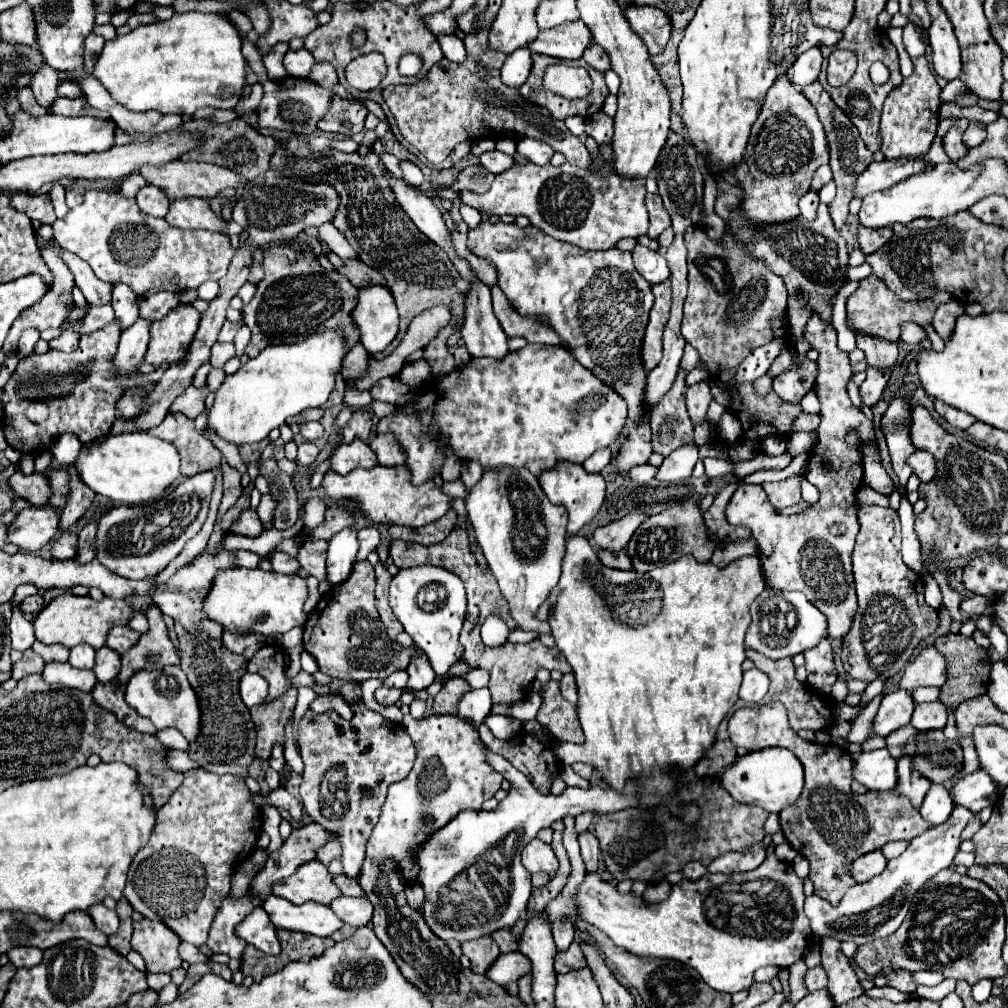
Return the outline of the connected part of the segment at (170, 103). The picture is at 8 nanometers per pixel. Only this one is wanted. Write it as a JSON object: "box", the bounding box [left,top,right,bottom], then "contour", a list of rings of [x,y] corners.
{"box":[93,12,245,116],"contour":[[[185,12],[185,14],[175,14],[171,20],[159,20],[147,26],[137,26],[135,30],[131,30],[125,36],[117,36],[115,40],[107,40],[105,48],[101,50],[97,62],[95,62],[95,70],[93,76],[107,88],[107,92],[111,94],[111,98],[119,104],[123,104],[125,108],[133,110],[133,112],[145,112],[145,110],[155,110],[161,114],[181,114],[181,116],[191,116],[195,110],[211,106],[211,108],[233,108],[237,104],[237,100],[243,94],[243,86],[245,86],[245,58],[241,54],[241,38],[237,28],[223,16],[223,14],[203,14],[203,12]]]}

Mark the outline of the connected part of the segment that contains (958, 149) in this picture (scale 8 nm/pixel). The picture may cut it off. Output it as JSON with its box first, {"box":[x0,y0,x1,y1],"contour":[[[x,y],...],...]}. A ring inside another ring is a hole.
{"box":[943,118,969,162],"contour":[[[961,118],[961,120],[947,132],[947,136],[943,138],[943,146],[945,146],[945,152],[947,152],[947,156],[951,158],[951,162],[965,158],[967,152],[969,152],[969,148],[963,144],[963,132],[965,132],[967,124],[969,124],[969,120]]]}

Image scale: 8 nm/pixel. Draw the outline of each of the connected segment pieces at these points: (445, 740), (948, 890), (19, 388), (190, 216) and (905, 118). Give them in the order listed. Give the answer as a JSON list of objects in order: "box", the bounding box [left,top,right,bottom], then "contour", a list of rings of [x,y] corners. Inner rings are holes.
[{"box":[367,716,503,886],"contour":[[[403,716],[401,726],[417,748],[417,760],[409,776],[389,788],[379,822],[367,842],[367,858],[375,862],[393,860],[409,886],[417,884],[417,862],[413,860],[417,848],[461,810],[481,810],[481,804],[501,788],[503,776],[485,762],[477,728],[457,716],[427,716],[421,720]]]},{"box":[853,870,1007,986],"contour":[[[941,870],[933,880],[921,886],[913,902],[913,910],[909,910],[893,936],[857,948],[853,962],[867,976],[875,976],[885,968],[903,968],[911,972],[935,970],[945,978],[965,980],[973,986],[983,978],[997,978],[1007,972],[1001,960],[1005,942],[1003,904],[987,884],[951,870]]]},{"box":[3,318,125,454],"contour":[[[115,318],[105,328],[85,334],[79,340],[77,350],[71,354],[65,352],[47,352],[47,354],[31,354],[23,360],[19,360],[17,370],[9,378],[9,382],[3,388],[3,408],[5,408],[5,438],[11,448],[19,450],[21,454],[33,454],[51,450],[57,436],[61,432],[71,430],[77,434],[77,438],[85,444],[89,440],[107,436],[111,430],[113,420],[117,418],[117,396],[125,388],[117,384],[117,376],[113,376],[113,356],[117,352],[117,340],[121,336],[121,322]]]},{"box":[165,198,223,232],"contour":[[[203,198],[171,200],[165,220],[177,228],[203,228],[223,232],[223,222],[215,216]]]},{"box":[881,56,939,158],"contour":[[[925,56],[915,58],[915,72],[905,78],[905,84],[897,86],[883,104],[881,114],[881,152],[887,158],[923,158],[929,152],[929,146],[937,134],[939,124],[939,84],[929,68],[929,62]]]}]

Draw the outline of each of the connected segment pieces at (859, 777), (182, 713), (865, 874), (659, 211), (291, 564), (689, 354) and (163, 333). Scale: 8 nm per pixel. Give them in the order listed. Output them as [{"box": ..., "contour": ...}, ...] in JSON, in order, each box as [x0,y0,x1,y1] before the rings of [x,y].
[{"box":[853,748,897,790],"contour":[[[885,748],[871,752],[853,754],[853,780],[867,786],[869,790],[893,790],[897,762]]]},{"box":[125,666,201,742],"contour":[[[169,666],[169,668],[163,668],[163,670],[143,670],[143,672],[135,672],[131,676],[131,680],[127,682],[127,688],[125,688],[125,700],[129,706],[133,706],[141,716],[147,716],[157,730],[163,730],[163,728],[177,728],[189,742],[193,742],[199,734],[199,718],[201,718],[201,710],[199,710],[199,704],[197,704],[197,694],[193,692],[193,688],[189,686],[187,682],[187,676],[183,674],[183,670],[179,666]]]},{"box":[849,850,887,882],"contour":[[[875,850],[875,852],[869,852],[865,856],[859,856],[851,864],[849,872],[851,872],[851,876],[853,876],[855,882],[867,882],[869,878],[881,874],[885,870],[885,864],[887,864],[887,860],[881,854],[881,850]]]},{"box":[645,194,669,240],"contour":[[[645,194],[645,204],[649,210],[649,230],[647,236],[657,240],[657,236],[663,232],[663,228],[669,228],[669,214],[659,200],[657,194]]]},{"box":[269,550,299,574],"contour":[[[273,550],[269,554],[269,562],[271,562],[273,570],[279,574],[295,574],[299,570],[299,562],[295,558],[289,558],[285,552],[279,552],[279,550]]]},{"box":[681,342,699,370],"contour":[[[687,342],[687,344],[685,344],[685,354],[683,354],[683,360],[681,360],[681,368],[691,370],[691,368],[697,364],[697,360],[699,360],[699,352]]]},{"box":[145,304,201,368],"contour":[[[179,304],[165,318],[151,324],[151,342],[145,362],[159,368],[163,362],[175,364],[189,352],[201,314],[191,304]]]}]

